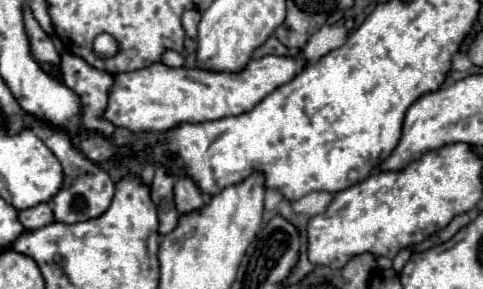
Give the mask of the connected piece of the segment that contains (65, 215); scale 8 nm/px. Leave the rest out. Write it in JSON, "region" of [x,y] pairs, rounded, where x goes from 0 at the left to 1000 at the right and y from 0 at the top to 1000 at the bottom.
{"region":[[[110,453],[106,474],[93,481],[93,502],[106,516],[106,529],[130,571],[130,647],[106,689],[114,765],[164,772],[164,765],[176,765],[176,758],[209,744],[209,730],[217,730],[217,716],[226,716],[226,702],[234,689],[234,661],[238,661],[217,564],[197,564],[197,557],[180,550],[155,509],[151,467],[143,453]]]}

